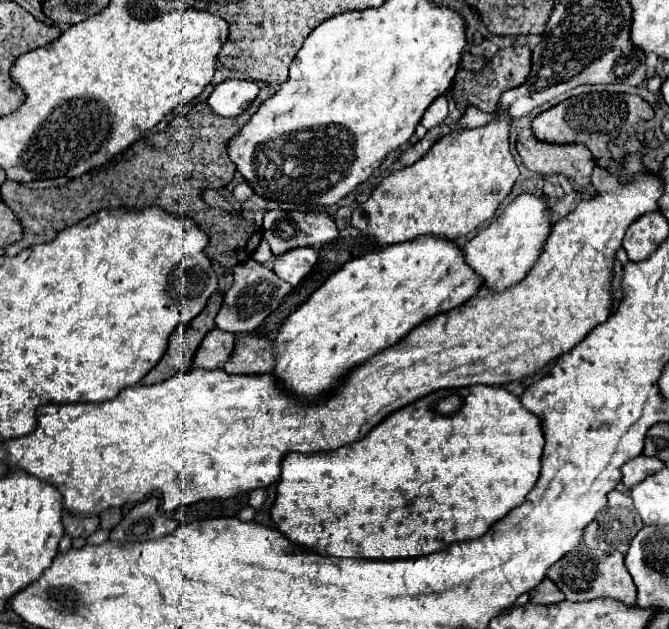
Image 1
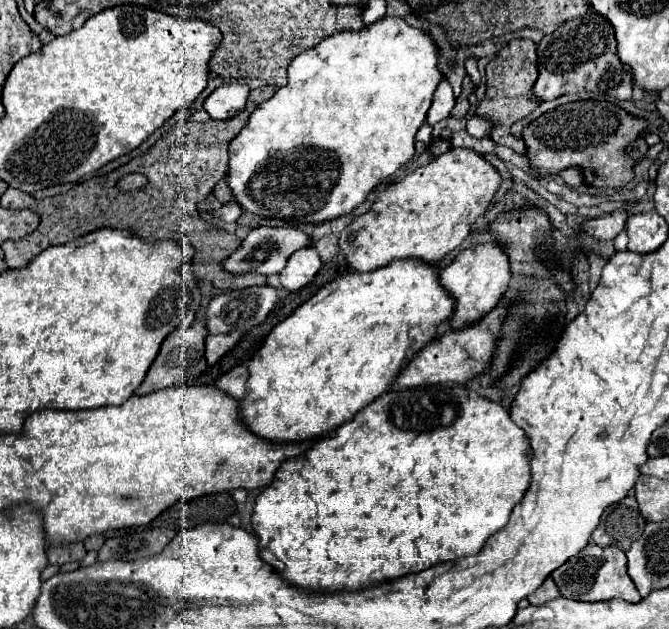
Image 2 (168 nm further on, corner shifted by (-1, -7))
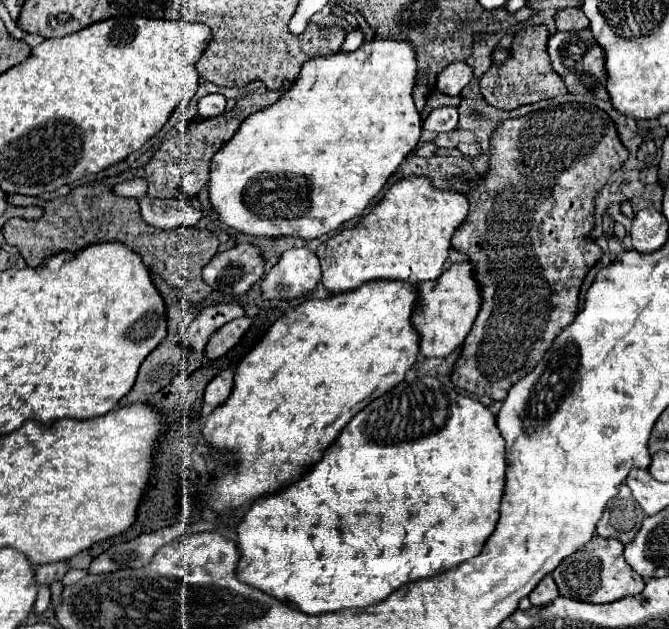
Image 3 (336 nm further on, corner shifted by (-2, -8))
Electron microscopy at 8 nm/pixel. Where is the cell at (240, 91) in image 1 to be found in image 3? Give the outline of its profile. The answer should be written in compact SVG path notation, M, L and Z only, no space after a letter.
M207 94L199 100L197 104L197 110L199 110L199 116L201 118L213 118L213 116L219 116L223 114L225 110L225 98L221 94Z

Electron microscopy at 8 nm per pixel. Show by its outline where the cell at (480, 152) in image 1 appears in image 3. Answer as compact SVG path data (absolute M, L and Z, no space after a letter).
M417 176L403 178L387 190L383 200L377 206L373 206L355 228L343 230L319 246L317 256L321 260L323 270L321 284L329 294L343 294L371 280L401 280L411 286L425 280L437 280L439 274L443 272L443 264L451 248L451 236L465 220L465 216L467 216L467 198L463 194L435 190L425 178Z

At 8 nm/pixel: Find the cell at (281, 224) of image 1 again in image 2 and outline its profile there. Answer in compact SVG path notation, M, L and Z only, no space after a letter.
M258 227L254 229L244 241L242 247L230 255L224 261L224 269L230 273L244 273L244 261L250 265L250 269L262 273L262 275L272 275L272 273L280 273L288 261L288 257L304 247L312 247L312 237L298 231L298 229L282 229L282 227Z

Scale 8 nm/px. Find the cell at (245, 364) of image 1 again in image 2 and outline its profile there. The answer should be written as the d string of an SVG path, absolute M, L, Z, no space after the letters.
M232 367L216 381L216 385L224 389L230 397L242 399L246 397L246 381L248 381L248 367Z

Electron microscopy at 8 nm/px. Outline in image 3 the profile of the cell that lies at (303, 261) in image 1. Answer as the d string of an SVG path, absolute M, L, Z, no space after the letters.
M291 248L261 278L261 298L305 298L321 280L321 266L309 248Z

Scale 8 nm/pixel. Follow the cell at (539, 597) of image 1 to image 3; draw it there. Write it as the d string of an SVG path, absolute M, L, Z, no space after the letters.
M545 576L537 586L535 590L529 594L529 600L533 606L545 606L549 602L553 602L555 598L559 596L559 590L555 586L555 580L551 576Z

